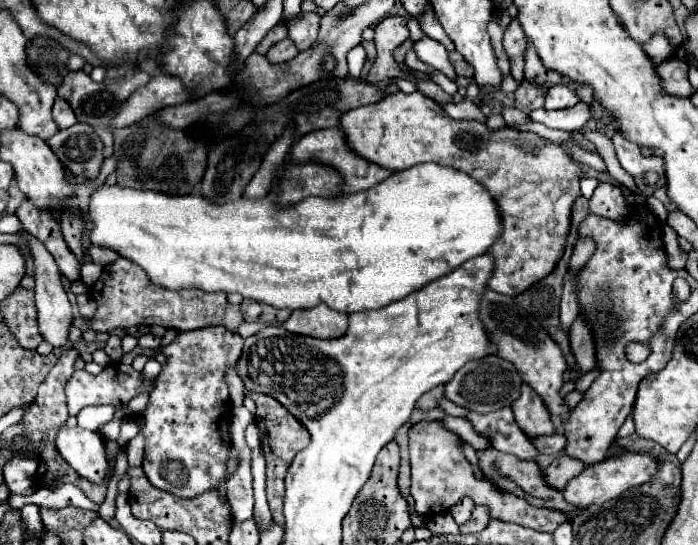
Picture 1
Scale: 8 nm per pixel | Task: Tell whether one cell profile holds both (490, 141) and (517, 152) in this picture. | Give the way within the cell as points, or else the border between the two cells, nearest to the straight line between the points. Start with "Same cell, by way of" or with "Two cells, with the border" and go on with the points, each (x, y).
Same cell, by way of (503, 145)

